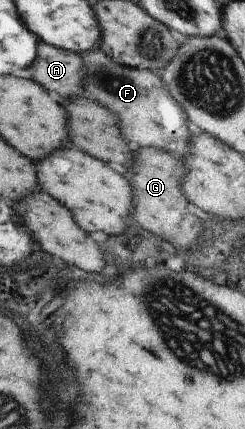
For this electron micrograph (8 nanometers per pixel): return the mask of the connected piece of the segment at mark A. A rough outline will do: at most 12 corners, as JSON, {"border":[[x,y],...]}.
{"border":[[37,39],[33,81],[63,99],[81,89],[79,54]]}

